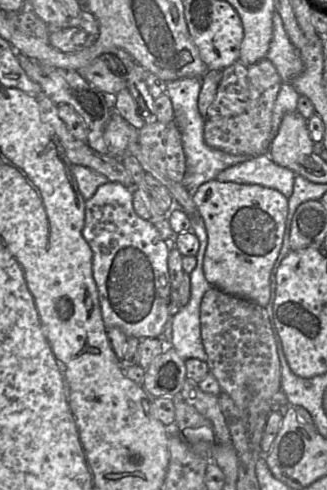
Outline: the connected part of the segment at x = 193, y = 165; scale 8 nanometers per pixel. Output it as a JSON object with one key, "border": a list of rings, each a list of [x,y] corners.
{"border":[[[181,78],[166,83],[166,94],[172,102],[174,111],[173,122],[181,132],[183,148],[186,156],[186,172],[181,183],[193,196],[202,184],[215,180],[221,171],[236,164],[243,163],[251,157],[246,155],[228,154],[212,148],[205,143],[204,125],[206,119],[202,117],[198,109],[198,97],[201,90],[201,83],[198,78]]]}

